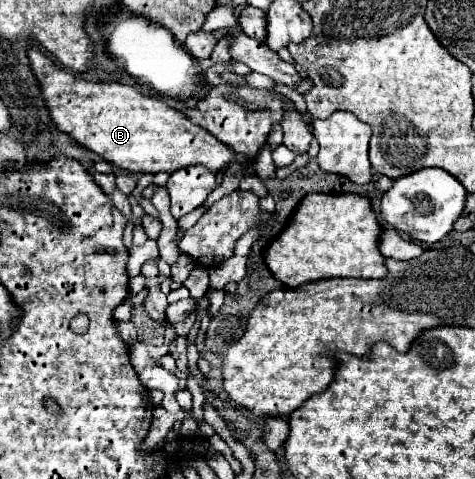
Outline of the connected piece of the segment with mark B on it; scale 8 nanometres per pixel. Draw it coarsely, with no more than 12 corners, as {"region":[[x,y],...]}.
{"region":[[29,60],[57,128],[109,164],[217,174],[229,146],[153,96]]}

